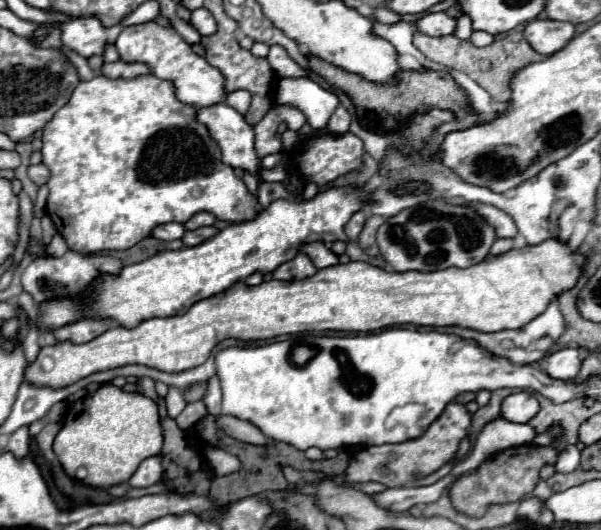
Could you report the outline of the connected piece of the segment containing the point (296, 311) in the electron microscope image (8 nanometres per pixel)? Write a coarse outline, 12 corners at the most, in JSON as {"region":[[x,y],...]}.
{"region":[[567,244],[469,268],[335,264],[183,316],[43,346],[31,386],[201,366],[215,344],[397,324],[521,328],[581,276]]}

